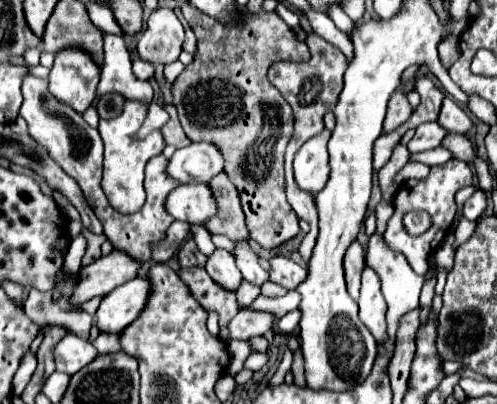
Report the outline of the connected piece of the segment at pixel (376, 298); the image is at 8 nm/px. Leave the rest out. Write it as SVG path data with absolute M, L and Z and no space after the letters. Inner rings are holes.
M364 268L364 272L362 272L362 288L360 288L358 306L360 306L360 320L370 328L370 332L374 334L374 338L378 342L380 340L384 342L386 302L380 292L380 280L378 280L376 272L372 272L372 268Z

